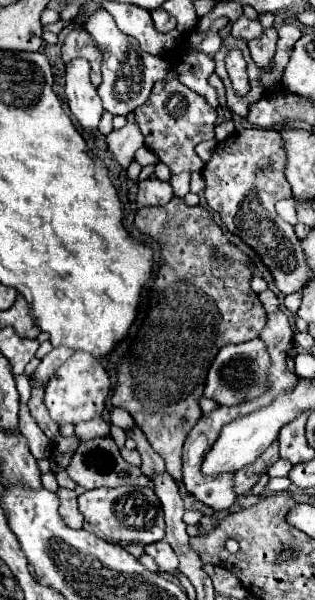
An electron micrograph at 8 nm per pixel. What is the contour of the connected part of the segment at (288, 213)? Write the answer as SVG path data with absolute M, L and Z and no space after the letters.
M283 199L283 201L277 201L275 205L277 213L291 225L297 223L297 211L295 211L295 201L293 199Z

